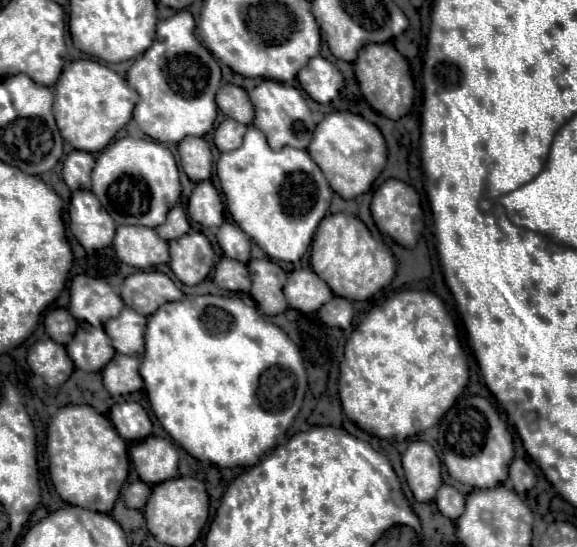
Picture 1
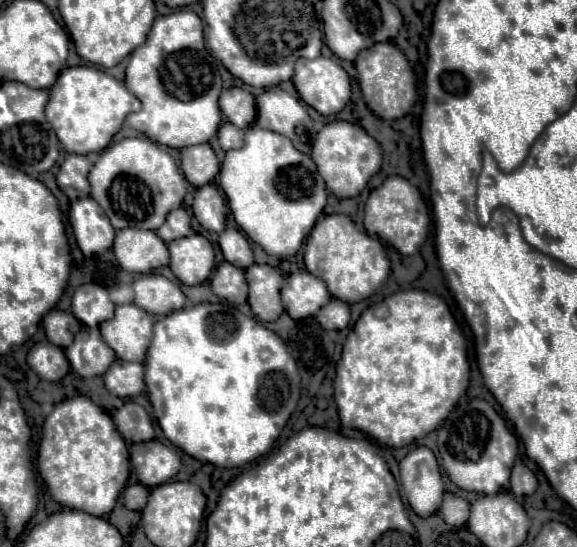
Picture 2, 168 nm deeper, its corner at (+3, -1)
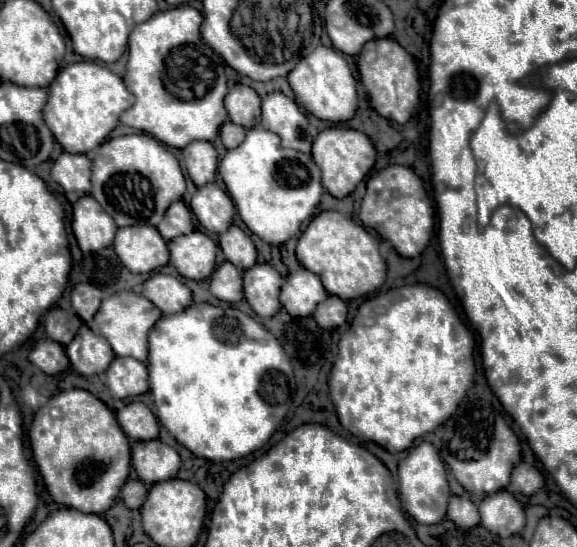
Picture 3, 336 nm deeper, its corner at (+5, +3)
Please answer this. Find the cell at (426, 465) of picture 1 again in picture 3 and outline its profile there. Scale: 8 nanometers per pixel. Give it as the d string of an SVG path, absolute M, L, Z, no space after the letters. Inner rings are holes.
M427 441L419 443L411 449L411 453L399 463L398 468L399 499L402 507L417 521L423 525L441 523L447 513L447 503L451 497L451 489L447 483L445 465L435 451L435 447Z

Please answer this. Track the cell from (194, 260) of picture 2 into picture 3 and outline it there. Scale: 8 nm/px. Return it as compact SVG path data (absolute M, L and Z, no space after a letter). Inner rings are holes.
M201 231L181 235L169 243L171 263L187 279L207 279L215 269L217 245Z

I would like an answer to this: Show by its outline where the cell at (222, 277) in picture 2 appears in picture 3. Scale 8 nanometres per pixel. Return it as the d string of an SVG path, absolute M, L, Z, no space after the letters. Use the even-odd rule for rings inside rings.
M225 261L211 275L211 293L221 301L239 303L243 299L243 285L241 283L243 283L241 271L235 265L231 265L229 261Z

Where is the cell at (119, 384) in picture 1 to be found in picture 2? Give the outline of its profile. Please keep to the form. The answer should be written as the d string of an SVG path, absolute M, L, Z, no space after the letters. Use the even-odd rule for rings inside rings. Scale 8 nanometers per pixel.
M115 359L103 375L105 387L115 397L135 397L145 389L143 365L123 359Z

